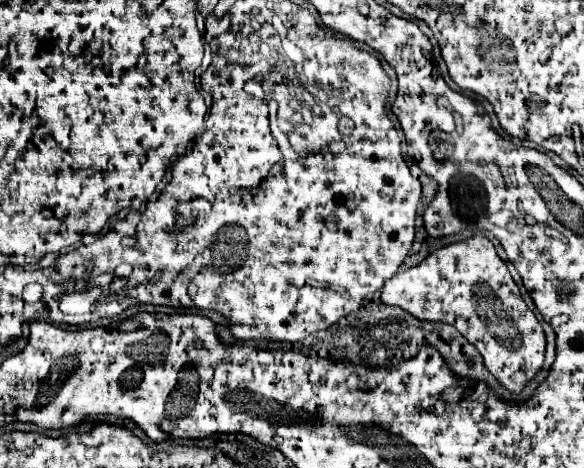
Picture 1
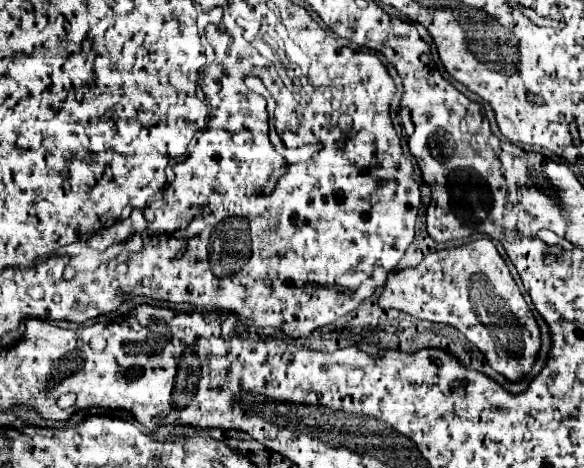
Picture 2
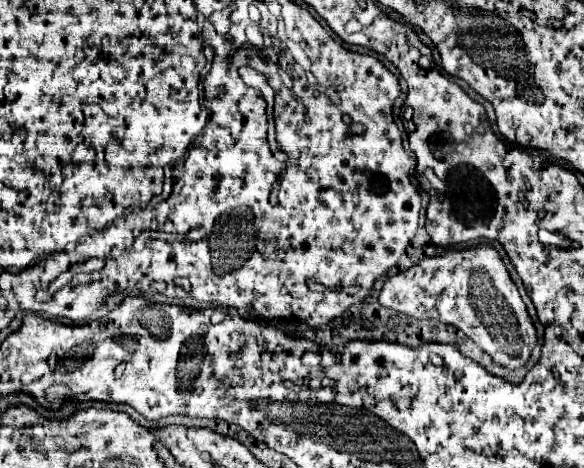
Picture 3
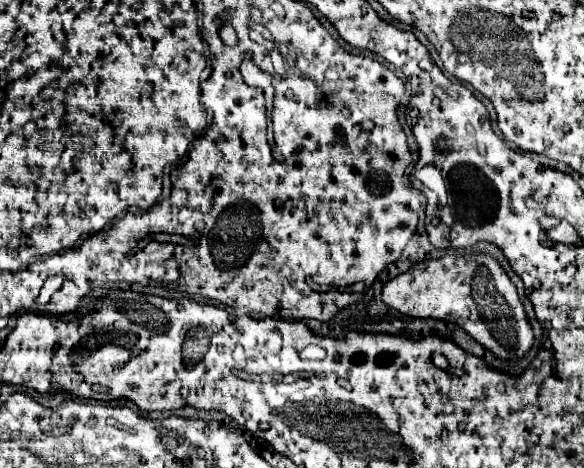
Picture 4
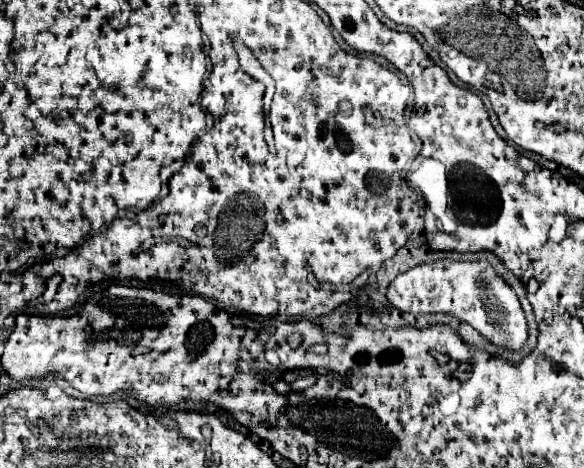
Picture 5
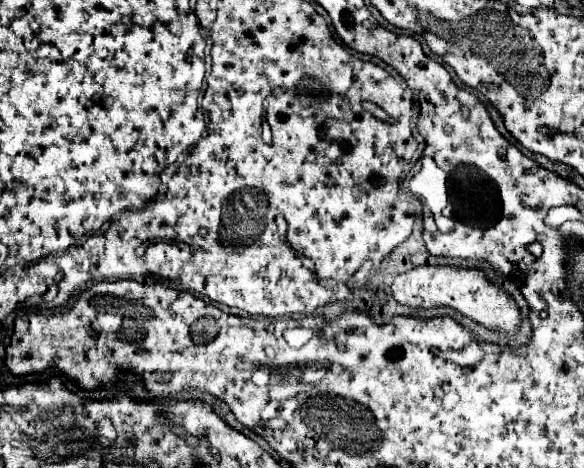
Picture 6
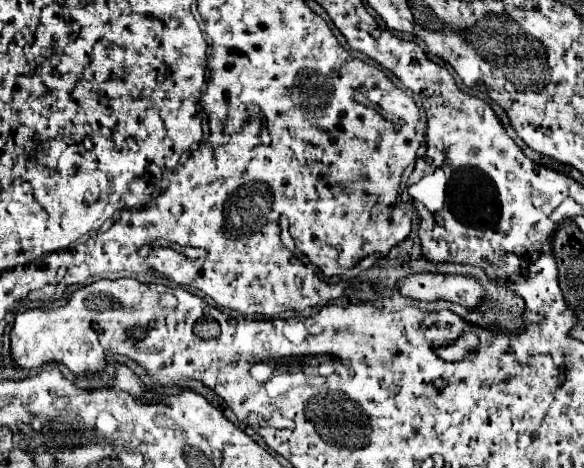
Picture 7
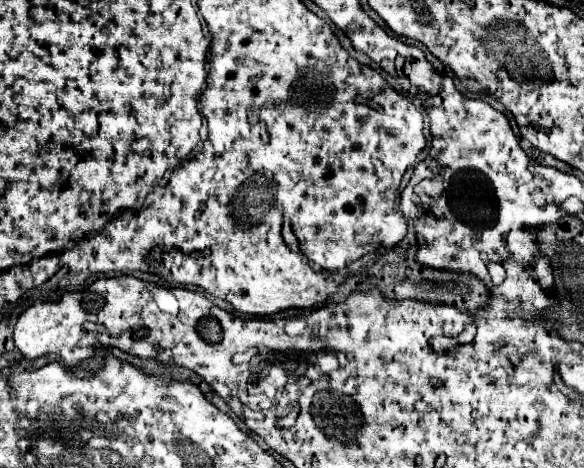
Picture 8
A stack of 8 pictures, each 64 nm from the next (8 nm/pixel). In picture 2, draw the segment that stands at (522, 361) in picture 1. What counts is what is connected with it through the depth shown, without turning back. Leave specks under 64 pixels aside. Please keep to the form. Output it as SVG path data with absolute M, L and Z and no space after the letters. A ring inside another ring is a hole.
M474 240L458 248L432 252L418 266L390 274L378 298L378 304L382 308L402 310L418 320L442 322L454 326L486 356L488 364L494 370L498 370L512 382L520 380L524 374L532 370L536 354L540 350L540 330L532 316L532 310L524 302L514 278L510 276L506 262L502 260L502 256L498 254L498 250L490 240Z

